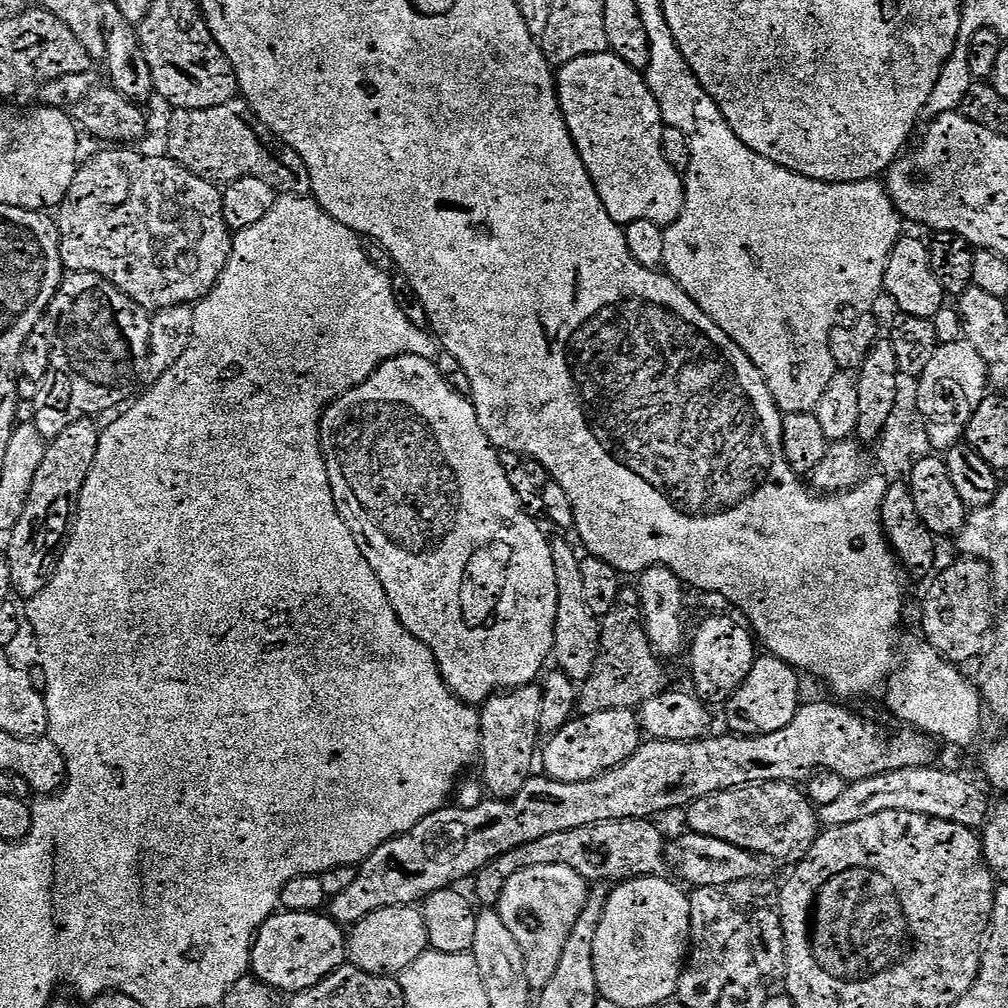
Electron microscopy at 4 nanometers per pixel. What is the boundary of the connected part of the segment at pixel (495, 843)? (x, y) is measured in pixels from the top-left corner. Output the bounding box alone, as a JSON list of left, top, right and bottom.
[327,700,937,926]

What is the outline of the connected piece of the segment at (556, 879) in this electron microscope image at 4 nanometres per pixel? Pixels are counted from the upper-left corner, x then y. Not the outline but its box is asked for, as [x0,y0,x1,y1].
[498,864,589,990]

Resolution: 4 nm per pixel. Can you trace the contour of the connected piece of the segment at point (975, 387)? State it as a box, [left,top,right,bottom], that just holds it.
[914,338,990,450]

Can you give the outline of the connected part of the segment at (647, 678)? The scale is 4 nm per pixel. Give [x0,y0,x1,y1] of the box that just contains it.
[578,603,669,713]

